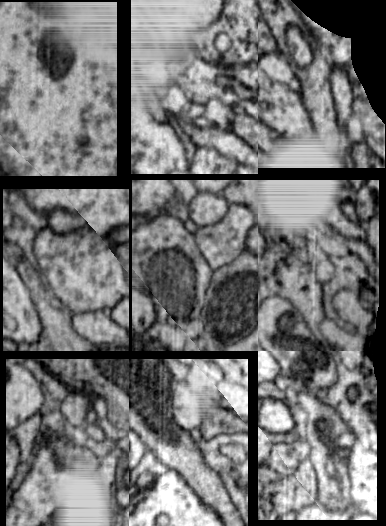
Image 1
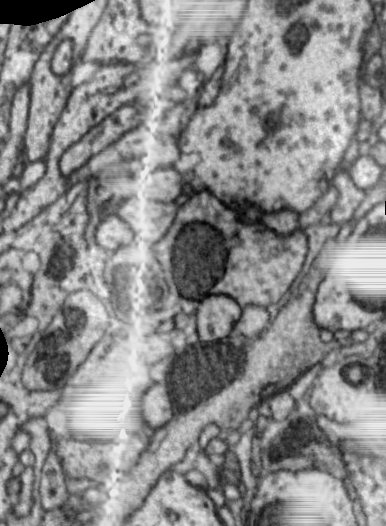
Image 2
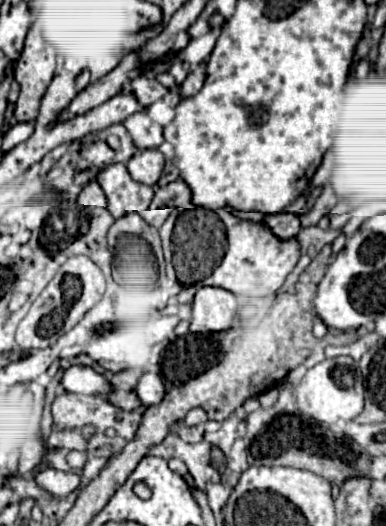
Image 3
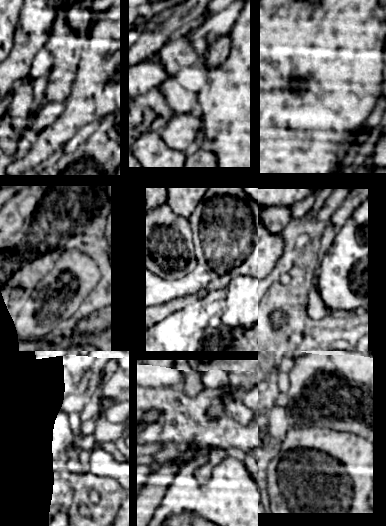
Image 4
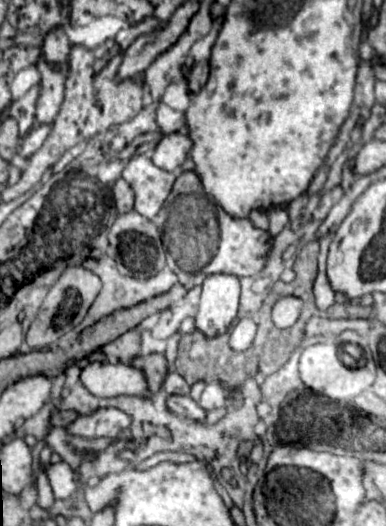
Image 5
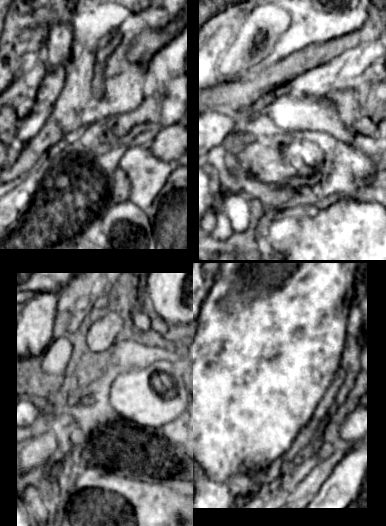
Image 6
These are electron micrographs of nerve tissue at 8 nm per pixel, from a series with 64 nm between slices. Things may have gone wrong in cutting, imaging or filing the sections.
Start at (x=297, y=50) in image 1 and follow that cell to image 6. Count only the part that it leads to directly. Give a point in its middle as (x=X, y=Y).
(x=59, y=45)

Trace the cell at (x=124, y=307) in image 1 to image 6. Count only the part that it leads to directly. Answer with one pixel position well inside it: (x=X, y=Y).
(x=33, y=335)

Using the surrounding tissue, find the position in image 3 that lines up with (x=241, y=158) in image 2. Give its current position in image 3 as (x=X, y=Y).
(x=222, y=149)

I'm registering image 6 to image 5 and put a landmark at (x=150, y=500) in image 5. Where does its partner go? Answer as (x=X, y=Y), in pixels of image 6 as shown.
(x=327, y=237)

